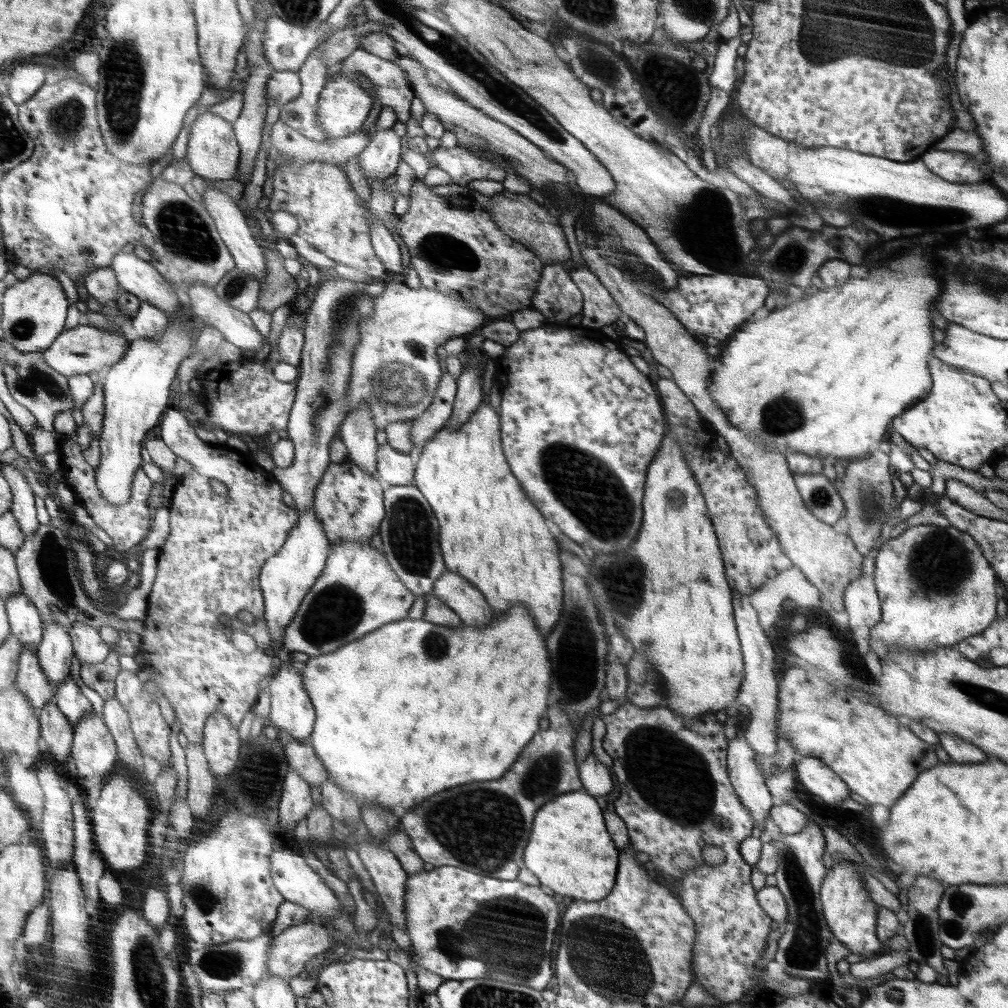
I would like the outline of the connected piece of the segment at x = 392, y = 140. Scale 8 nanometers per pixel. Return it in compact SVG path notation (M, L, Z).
M390 127L372 135L370 144L358 154L362 172L368 182L372 179L385 180L394 174L402 154L400 139Z

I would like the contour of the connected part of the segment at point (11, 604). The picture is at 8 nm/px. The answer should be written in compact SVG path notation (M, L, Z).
M23 590L7 600L7 608L13 634L22 640L24 648L32 647L34 651L39 651L45 637L46 623L36 603Z

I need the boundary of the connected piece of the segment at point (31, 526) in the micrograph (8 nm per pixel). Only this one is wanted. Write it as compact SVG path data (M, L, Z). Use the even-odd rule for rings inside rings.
M2 464L1 472L9 480L15 494L15 503L13 513L18 517L24 533L33 536L40 529L40 520L38 520L38 508L36 508L36 492L30 486L26 474L18 470L14 464Z

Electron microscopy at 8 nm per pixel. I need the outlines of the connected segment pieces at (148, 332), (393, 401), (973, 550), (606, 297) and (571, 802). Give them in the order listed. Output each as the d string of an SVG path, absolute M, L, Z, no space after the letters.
M150 301L140 303L140 312L133 320L138 336L158 339L170 327L170 315Z
M388 279L385 290L374 296L374 312L362 320L360 342L354 350L353 372L350 378L350 390L347 391L349 412L361 402L367 402L373 412L375 426L384 428L402 420L418 419L433 403L436 396L440 374L443 368L438 364L436 344L445 344L450 338L477 335L480 327L486 323L486 315L478 304L472 305L468 300L452 298L436 289L420 287L413 289L404 282Z
M932 524L912 526L909 527L903 534L900 534L898 538L890 539L885 537L884 541L880 545L880 550L876 555L876 587L877 592L881 599L882 616L881 621L872 627L870 627L870 652L874 652L879 658L884 658L890 651L890 648L902 648L902 650L914 650L914 652L930 652L934 648L940 648L940 646L952 646L953 644L964 641L968 638L977 638L980 636L996 616L996 590L994 590L994 584L996 584L996 574L992 570L992 564L982 554L981 547L978 546L977 541L973 539L973 536L966 532L960 531L956 527L951 525L948 527L938 527Z
M574 268L571 271L571 279L583 294L581 322L584 326L602 328L618 319L621 310L616 300L593 271L586 268Z
M584 790L554 798L534 822L534 838L530 838L530 846L525 846L525 867L556 894L586 902L604 899L613 892L620 858L604 819L594 796Z

